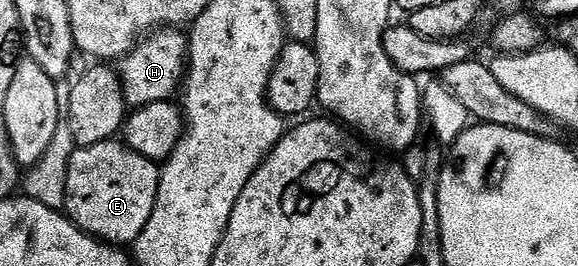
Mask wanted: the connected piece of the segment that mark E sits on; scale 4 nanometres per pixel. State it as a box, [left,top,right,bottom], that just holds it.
[64,139,161,246]

